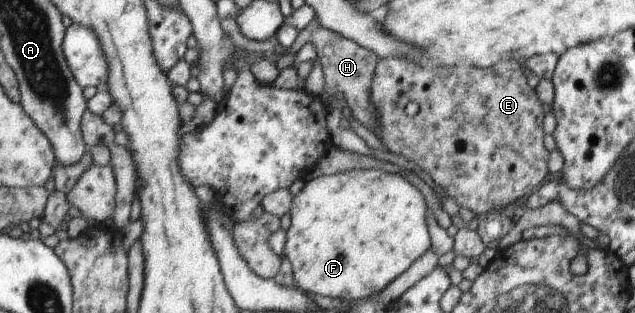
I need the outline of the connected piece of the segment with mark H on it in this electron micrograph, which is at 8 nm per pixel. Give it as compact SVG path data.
M314 18L307 26L298 31L290 47L282 50L282 55L296 53L306 42L312 42L316 48L317 58L319 58L323 73L323 94L321 96L325 98L326 105L334 105L334 97L339 92L343 95L343 109L348 111L364 127L376 134L378 115L368 97L372 74L377 61L375 54L339 33L320 27Z

